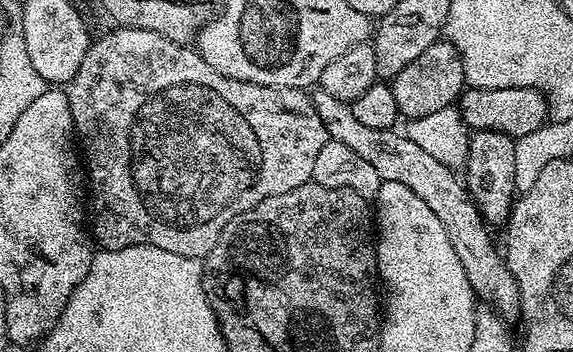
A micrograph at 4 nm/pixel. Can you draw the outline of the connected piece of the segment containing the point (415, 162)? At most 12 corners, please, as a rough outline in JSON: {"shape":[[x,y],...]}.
{"shape":[[310,98],[330,140],[421,195],[476,298],[521,315],[517,279],[460,174],[406,132],[364,127]]}

